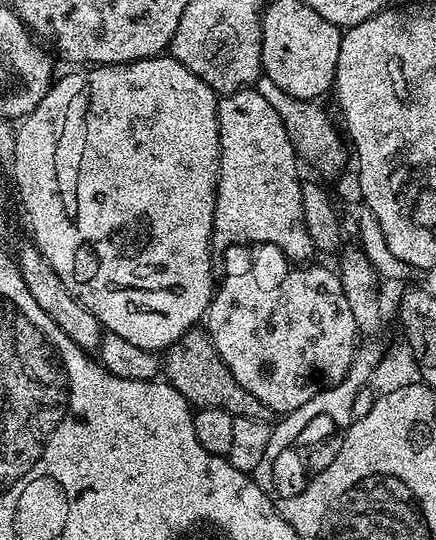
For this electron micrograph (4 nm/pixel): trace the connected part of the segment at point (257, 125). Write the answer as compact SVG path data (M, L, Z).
M245 87L243 91L237 91L231 95L219 98L218 101L218 132L220 132L220 149L218 150L218 192L216 193L216 205L214 206L214 241L213 246L225 249L235 245L253 245L256 243L271 243L280 248L291 261L306 261L310 254L315 254L315 247L309 239L308 229L305 228L304 212L301 204L301 187L303 180L298 179L299 160L288 133L284 129L284 121L280 121L280 113L260 97L260 93L254 87Z

